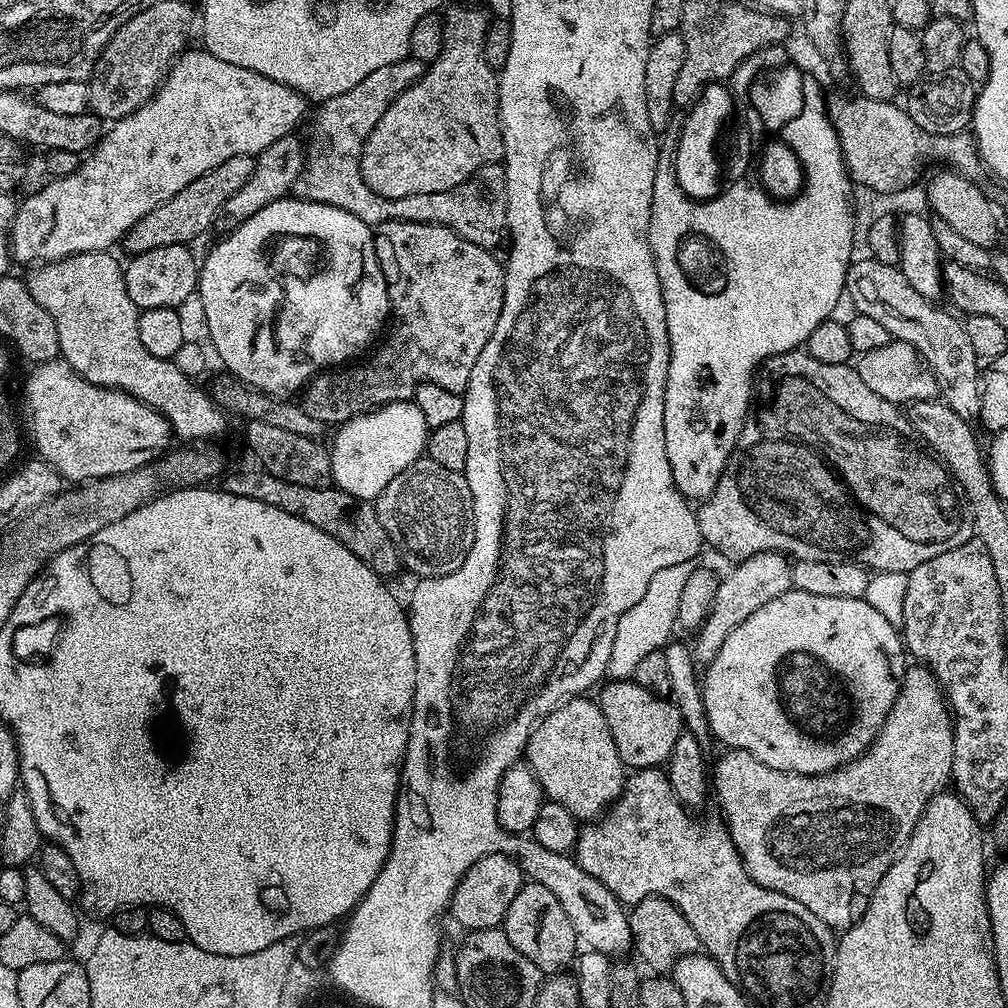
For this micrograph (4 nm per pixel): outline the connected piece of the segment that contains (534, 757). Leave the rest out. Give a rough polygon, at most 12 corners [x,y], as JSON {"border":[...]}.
{"border":[[595,699],[532,729],[526,763],[580,822],[604,815],[626,769]]}

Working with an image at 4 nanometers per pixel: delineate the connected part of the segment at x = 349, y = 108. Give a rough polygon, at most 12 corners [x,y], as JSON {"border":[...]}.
{"border":[[390,62],[311,117],[295,199],[370,226],[445,224],[493,254],[510,233],[500,164],[454,190],[374,194],[360,155],[425,67]]}

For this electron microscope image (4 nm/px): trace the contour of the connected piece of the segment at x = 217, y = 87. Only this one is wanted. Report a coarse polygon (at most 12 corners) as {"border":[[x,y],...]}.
{"border":[[207,50],[74,174],[19,201],[15,263],[119,245],[138,218],[309,115]]}

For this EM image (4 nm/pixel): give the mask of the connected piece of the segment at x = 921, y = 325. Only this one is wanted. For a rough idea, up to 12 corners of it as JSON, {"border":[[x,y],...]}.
{"border":[[849,264],[859,315],[918,350],[944,403],[979,413],[982,364],[963,323],[899,267]]}

